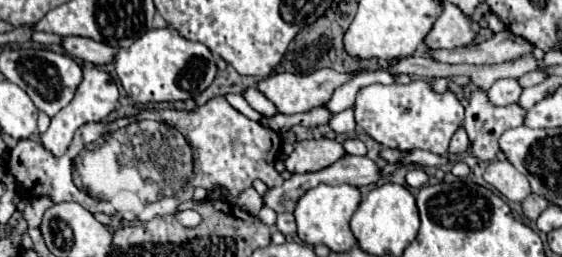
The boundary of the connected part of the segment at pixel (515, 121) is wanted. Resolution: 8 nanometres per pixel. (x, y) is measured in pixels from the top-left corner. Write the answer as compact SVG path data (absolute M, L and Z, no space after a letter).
M477 87L475 91L471 91L469 95L469 107L465 111L465 131L469 135L469 141L473 143L471 147L471 153L473 157L477 157L479 161L483 163L491 163L497 159L497 153L501 151L499 147L499 137L511 129L511 127L519 127L525 123L525 115L527 115L527 109L521 107L519 103L511 103L511 105L505 105L505 107L497 107L489 101L487 97L487 91Z

